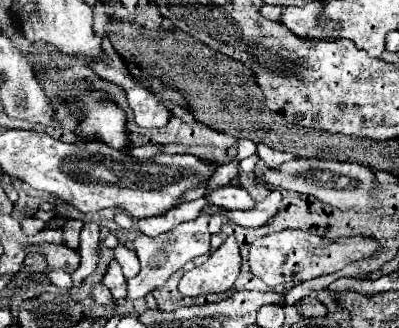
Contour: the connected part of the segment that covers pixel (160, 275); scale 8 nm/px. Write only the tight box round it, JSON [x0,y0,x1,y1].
[116,213,209,304]

